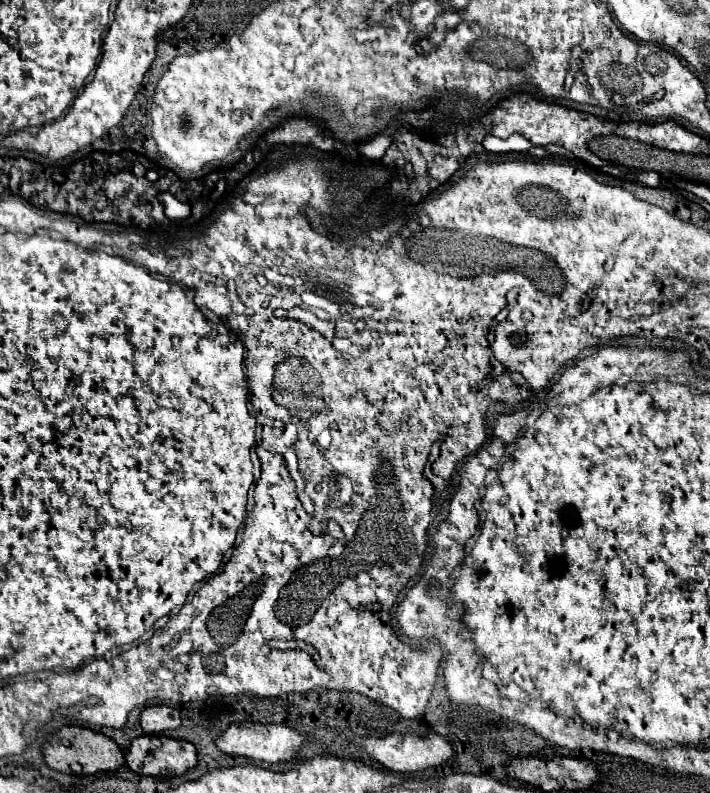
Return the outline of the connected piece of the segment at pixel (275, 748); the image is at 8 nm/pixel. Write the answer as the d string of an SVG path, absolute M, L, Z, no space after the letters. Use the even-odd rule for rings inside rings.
M232 723L214 743L220 751L228 755L244 755L256 761L266 761L266 763L278 763L278 761L288 761L294 759L306 741L304 735L298 731L286 727L286 725L264 725L264 723Z

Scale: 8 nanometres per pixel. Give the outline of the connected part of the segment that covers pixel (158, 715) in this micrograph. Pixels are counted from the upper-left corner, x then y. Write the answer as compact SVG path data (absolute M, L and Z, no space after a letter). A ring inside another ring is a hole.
M154 705L146 707L140 715L140 725L144 733L162 733L168 729L178 729L180 727L180 713L174 707L168 705Z

